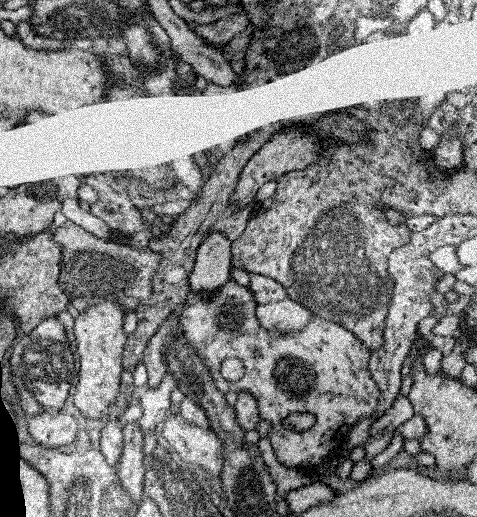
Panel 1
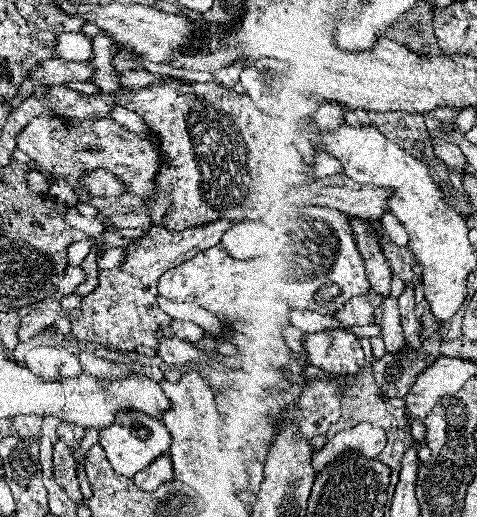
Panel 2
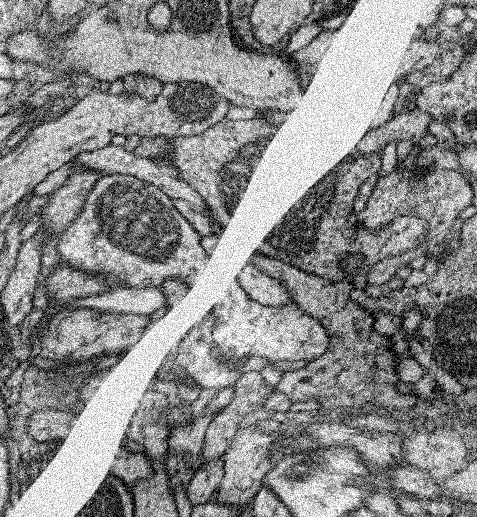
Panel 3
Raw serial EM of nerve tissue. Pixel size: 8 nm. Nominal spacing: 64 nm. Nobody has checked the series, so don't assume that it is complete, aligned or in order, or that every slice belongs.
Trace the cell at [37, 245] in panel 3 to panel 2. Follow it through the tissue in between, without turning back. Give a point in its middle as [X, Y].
[393, 339]

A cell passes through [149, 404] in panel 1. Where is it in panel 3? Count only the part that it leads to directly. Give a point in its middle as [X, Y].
[64, 285]

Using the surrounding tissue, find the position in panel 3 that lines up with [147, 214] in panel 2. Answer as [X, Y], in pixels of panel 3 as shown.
[362, 271]

